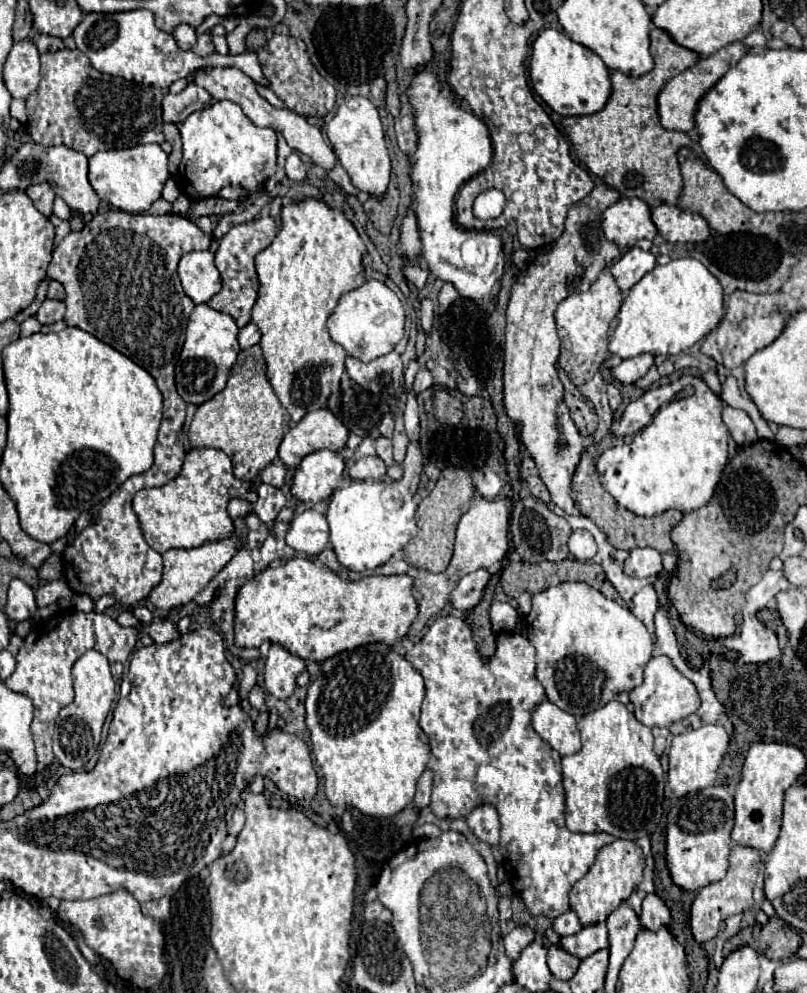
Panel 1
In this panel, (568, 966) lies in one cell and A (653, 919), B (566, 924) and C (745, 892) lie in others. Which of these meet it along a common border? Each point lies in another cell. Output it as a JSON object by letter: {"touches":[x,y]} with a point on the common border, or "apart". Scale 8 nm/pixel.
{"A":"apart","B":{"touches":[554,931]},"C":"apart"}

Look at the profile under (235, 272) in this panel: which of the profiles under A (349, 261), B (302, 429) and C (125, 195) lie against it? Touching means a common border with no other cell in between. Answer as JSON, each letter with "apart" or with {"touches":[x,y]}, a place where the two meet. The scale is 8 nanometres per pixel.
{"A":{"touches":[256,271]},"B":"apart","C":"apart"}

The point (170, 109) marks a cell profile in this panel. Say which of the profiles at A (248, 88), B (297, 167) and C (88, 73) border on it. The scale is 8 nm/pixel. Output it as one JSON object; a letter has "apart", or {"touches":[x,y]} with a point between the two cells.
{"A":{"touches":[205,89]},"B":"apart","C":{"touches":[162,109]}}

